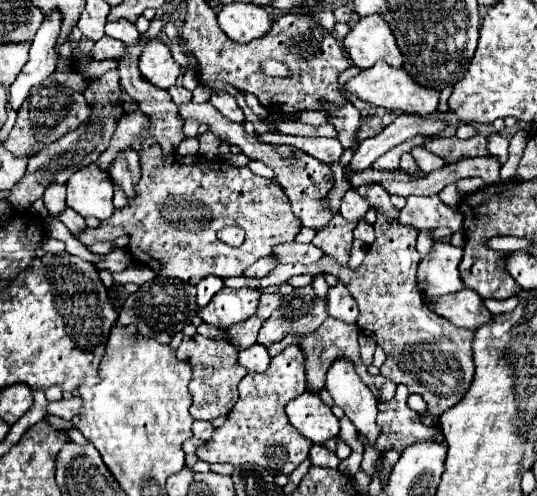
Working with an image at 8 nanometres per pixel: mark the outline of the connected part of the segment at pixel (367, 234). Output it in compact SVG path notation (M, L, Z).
M359 221L355 231L353 231L353 237L363 241L365 245L371 245L371 241L375 241L375 233L373 233L373 225L365 223L365 221Z

